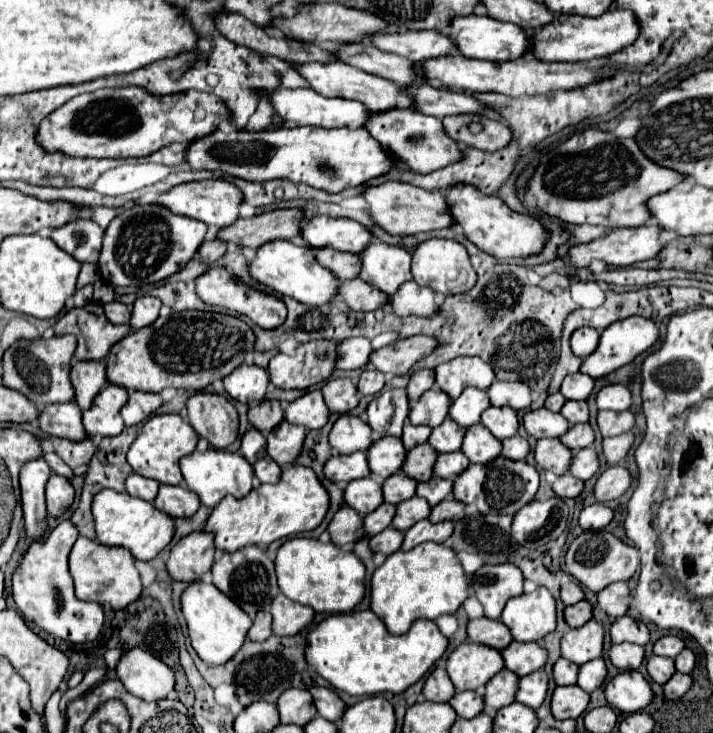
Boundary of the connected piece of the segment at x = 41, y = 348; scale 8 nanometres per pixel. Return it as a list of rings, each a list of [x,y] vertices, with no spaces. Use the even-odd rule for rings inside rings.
[[[54,335],[50,339],[34,341],[16,341],[4,353],[2,379],[10,389],[26,395],[34,405],[44,407],[50,403],[68,403],[72,401],[72,383],[70,383],[70,365],[76,351],[76,339],[72,335]]]

